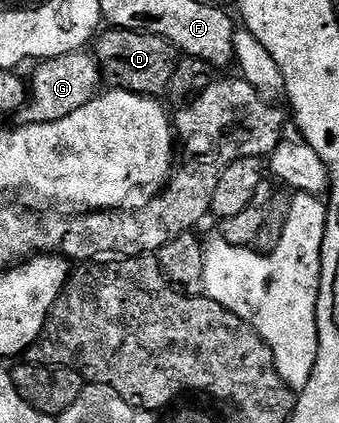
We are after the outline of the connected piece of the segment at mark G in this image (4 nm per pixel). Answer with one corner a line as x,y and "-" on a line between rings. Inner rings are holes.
83,49
71,51
56,59
44,59
36,67
39,68
32,73
31,79
29,75
29,98
21,111
22,122
27,125
61,121
61,117
69,117
69,113
77,113
81,105
85,105
100,94
99,83
104,82
98,59
94,54

